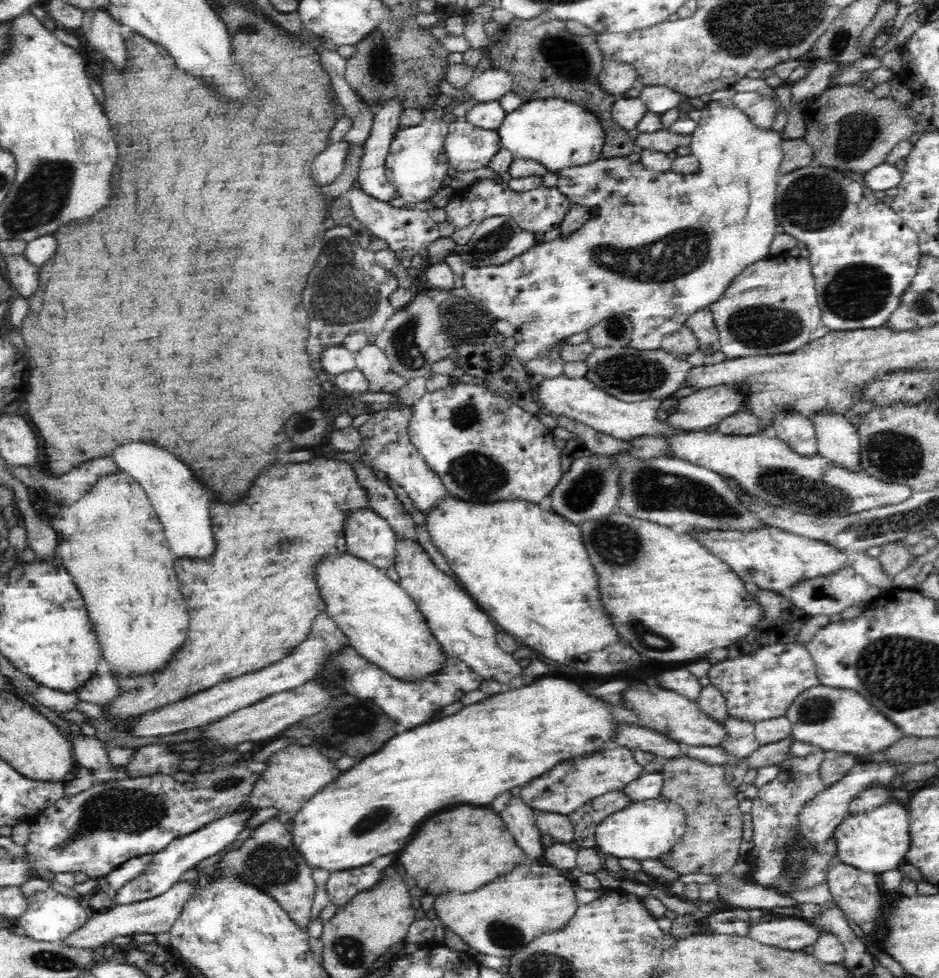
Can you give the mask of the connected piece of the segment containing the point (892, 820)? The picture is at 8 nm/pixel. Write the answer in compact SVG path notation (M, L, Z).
M890 796L887 801L871 809L857 813L848 812L834 829L833 839L834 858L838 861L876 874L896 870L904 864L905 854L910 848L907 805Z

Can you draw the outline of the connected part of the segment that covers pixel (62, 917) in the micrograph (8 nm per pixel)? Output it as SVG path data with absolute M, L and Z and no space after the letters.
M42 876L26 879L26 882L20 883L18 887L25 896L27 907L16 917L16 926L24 936L33 940L58 943L62 938L70 936L70 932L82 927L90 916L87 908L83 908L74 897L55 892L49 881Z

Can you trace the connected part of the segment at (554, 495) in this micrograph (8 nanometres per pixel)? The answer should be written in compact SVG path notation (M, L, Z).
M593 454L591 458L580 458L575 461L570 471L562 476L558 485L550 492L551 510L577 525L586 520L603 519L617 512L620 477L618 471L610 467L610 460L614 456L618 454L612 456Z

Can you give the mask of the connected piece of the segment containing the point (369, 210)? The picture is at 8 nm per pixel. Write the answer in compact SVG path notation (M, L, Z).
M354 183L346 194L350 201L354 216L360 223L378 238L385 240L390 249L396 253L400 259L412 258L415 254L419 254L422 248L427 248L432 240L441 237L438 223L432 221L432 218L419 209L408 209L404 207L396 208L383 200L375 199L362 189L360 183Z

